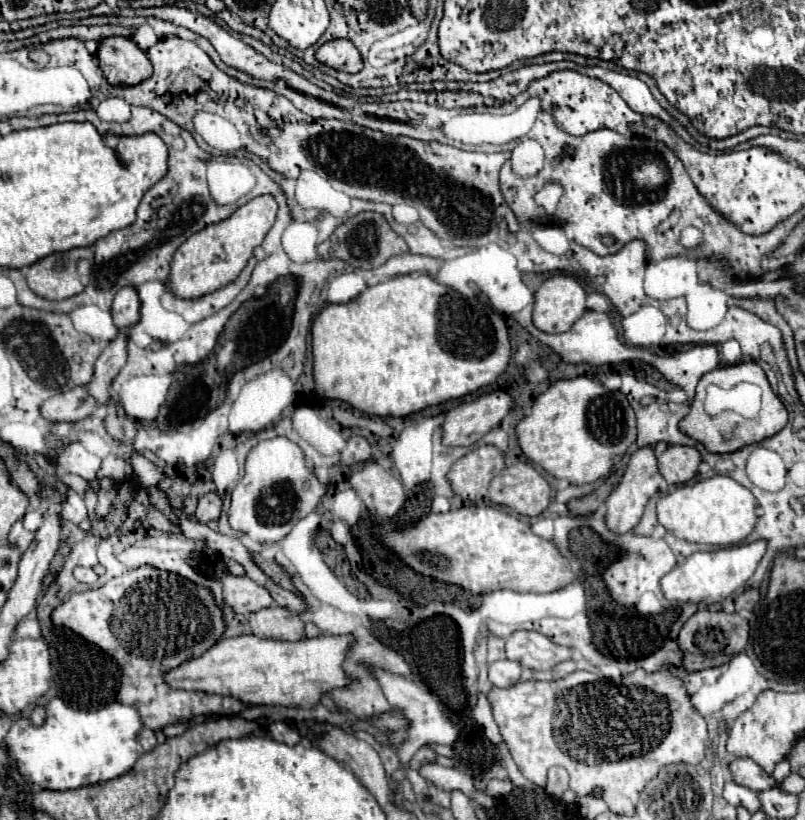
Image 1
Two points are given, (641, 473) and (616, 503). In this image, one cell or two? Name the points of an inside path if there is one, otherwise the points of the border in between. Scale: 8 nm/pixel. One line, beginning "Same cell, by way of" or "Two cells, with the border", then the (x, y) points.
Same cell, by way of (625, 492)

